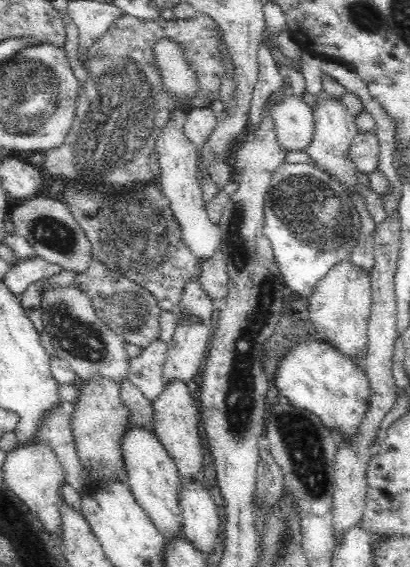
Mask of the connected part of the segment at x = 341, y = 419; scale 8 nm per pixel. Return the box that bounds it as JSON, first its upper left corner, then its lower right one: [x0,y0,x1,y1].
[275,339,372,437]

